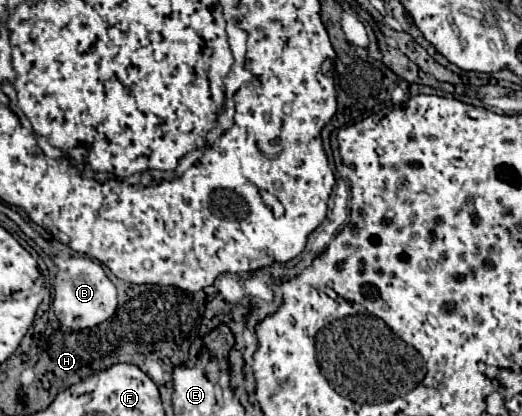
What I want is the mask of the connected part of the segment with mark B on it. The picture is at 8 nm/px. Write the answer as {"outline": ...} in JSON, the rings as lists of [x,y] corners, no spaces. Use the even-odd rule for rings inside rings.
{"outline":[[[71,256],[71,258],[53,258],[59,266],[59,272],[55,276],[55,298],[53,298],[53,310],[61,324],[81,330],[81,328],[93,328],[107,318],[115,314],[117,308],[117,288],[103,272],[101,264],[85,258],[85,256]]]}

